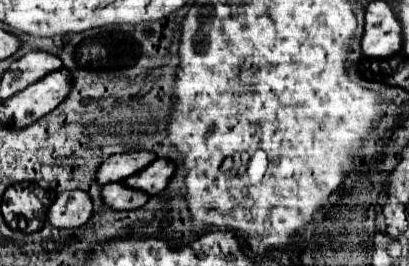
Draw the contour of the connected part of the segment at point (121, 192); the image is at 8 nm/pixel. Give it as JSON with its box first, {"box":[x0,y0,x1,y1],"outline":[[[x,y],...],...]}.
{"box":[103,183,149,209],"outline":[[[107,183],[103,185],[103,199],[113,209],[139,209],[147,203],[149,195],[123,183]]]}

